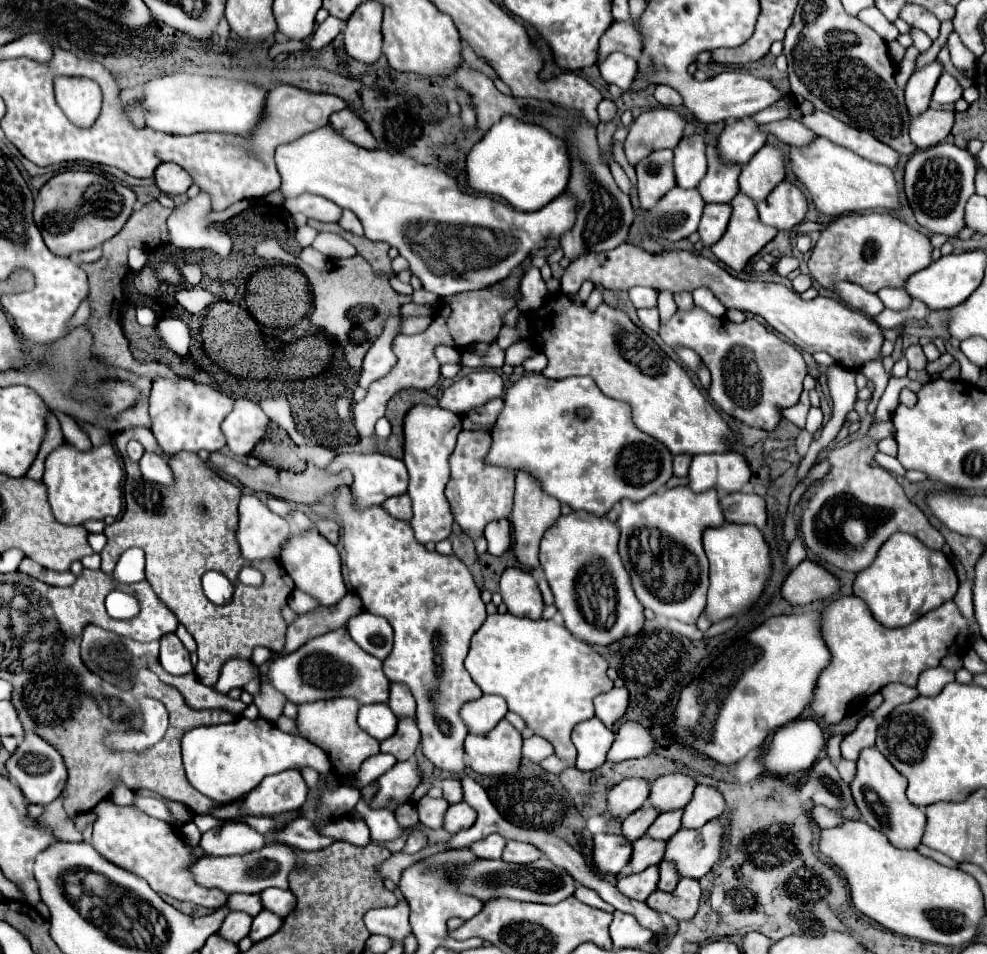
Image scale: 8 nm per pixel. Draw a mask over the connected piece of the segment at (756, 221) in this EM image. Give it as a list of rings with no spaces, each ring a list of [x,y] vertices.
[[[738,193],[730,205],[734,207],[730,225],[722,239],[712,245],[712,251],[728,267],[742,271],[746,263],[776,237],[778,229],[760,221],[756,203],[748,195]]]

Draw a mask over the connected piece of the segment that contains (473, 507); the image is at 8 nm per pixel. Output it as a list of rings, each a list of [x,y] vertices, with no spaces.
[[[466,431],[458,433],[458,443],[452,453],[450,469],[452,477],[446,485],[446,497],[452,507],[452,515],[462,531],[470,537],[482,537],[484,527],[490,521],[508,519],[512,513],[512,497],[514,497],[514,473],[504,467],[486,465],[484,457],[488,455],[492,445],[490,433],[484,431]]]

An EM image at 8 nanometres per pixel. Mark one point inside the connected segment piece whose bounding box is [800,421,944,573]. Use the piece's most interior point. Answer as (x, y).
(859, 506)

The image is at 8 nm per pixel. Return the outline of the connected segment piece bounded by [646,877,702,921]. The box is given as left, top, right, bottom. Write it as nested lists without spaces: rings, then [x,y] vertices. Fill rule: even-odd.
[[[684,877],[672,893],[654,891],[646,903],[648,903],[648,907],[652,907],[656,911],[670,913],[678,921],[682,921],[682,919],[694,917],[694,913],[698,911],[700,895],[702,895],[702,891],[700,891],[698,879]]]

